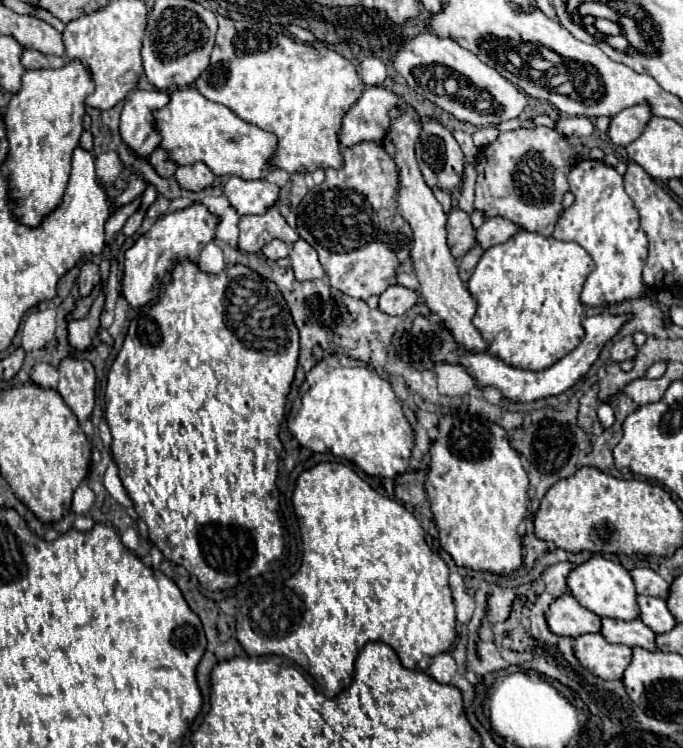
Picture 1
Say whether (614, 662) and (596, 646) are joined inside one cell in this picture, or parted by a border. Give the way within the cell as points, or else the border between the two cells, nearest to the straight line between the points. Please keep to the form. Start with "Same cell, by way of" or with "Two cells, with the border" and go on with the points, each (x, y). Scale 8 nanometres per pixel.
Same cell, by way of (603, 658)

